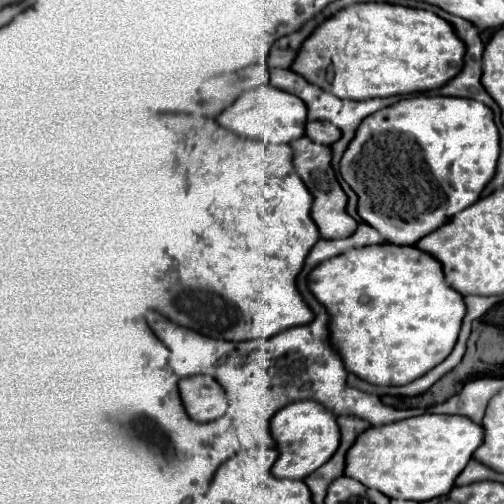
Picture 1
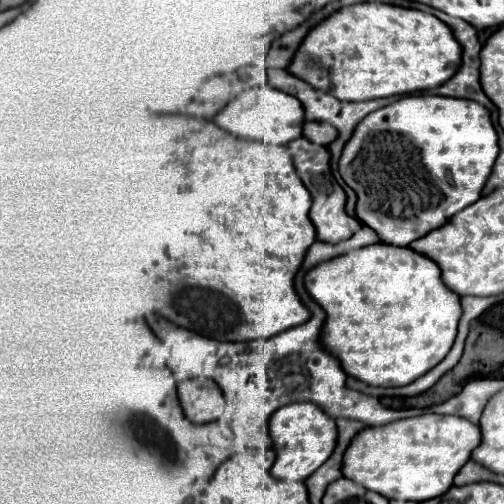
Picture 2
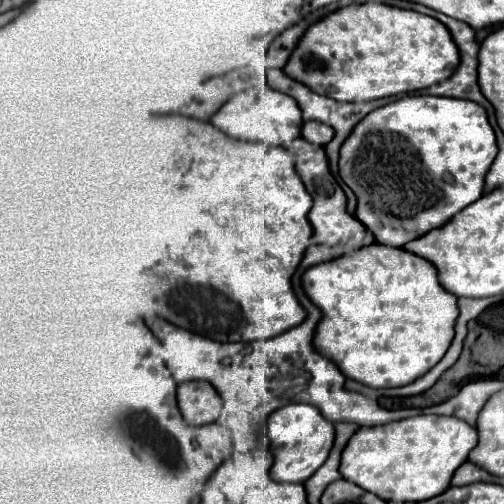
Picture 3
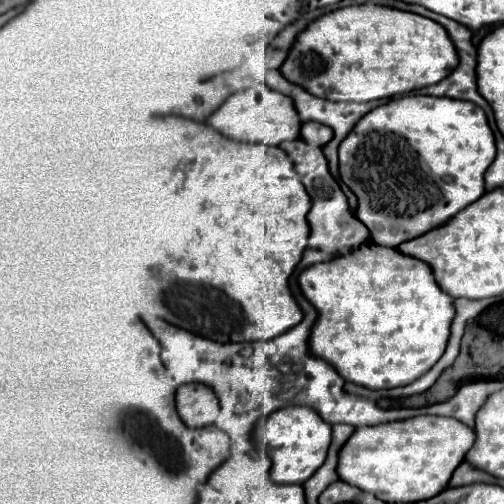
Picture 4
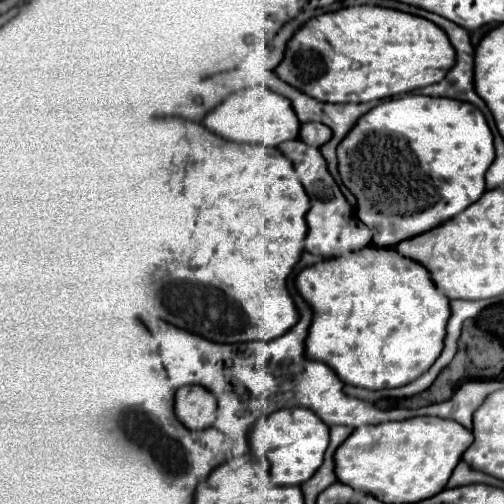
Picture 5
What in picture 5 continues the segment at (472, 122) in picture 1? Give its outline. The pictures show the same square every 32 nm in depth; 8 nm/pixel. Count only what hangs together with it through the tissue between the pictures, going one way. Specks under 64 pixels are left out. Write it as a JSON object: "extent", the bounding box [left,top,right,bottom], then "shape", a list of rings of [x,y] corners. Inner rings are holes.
{"extent":[338,94,494,246],"shape":[[[408,94],[386,100],[366,112],[338,144],[342,184],[356,196],[356,216],[372,230],[376,246],[390,246],[428,232],[474,204],[486,190],[484,174],[494,160],[494,138],[482,112],[460,100]]]}

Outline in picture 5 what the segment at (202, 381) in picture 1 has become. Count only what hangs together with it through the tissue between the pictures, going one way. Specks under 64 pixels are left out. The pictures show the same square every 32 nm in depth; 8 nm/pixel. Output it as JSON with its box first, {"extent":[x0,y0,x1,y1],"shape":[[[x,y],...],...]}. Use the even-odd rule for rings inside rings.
{"extent":[174,386,216,430],"shape":[[[184,386],[174,398],[176,418],[188,430],[206,430],[214,424],[216,398],[202,386]]]}

